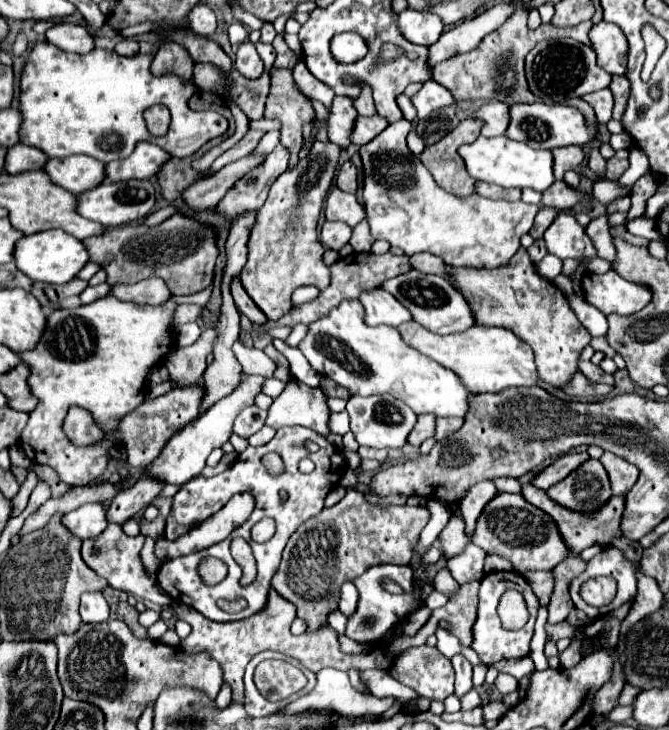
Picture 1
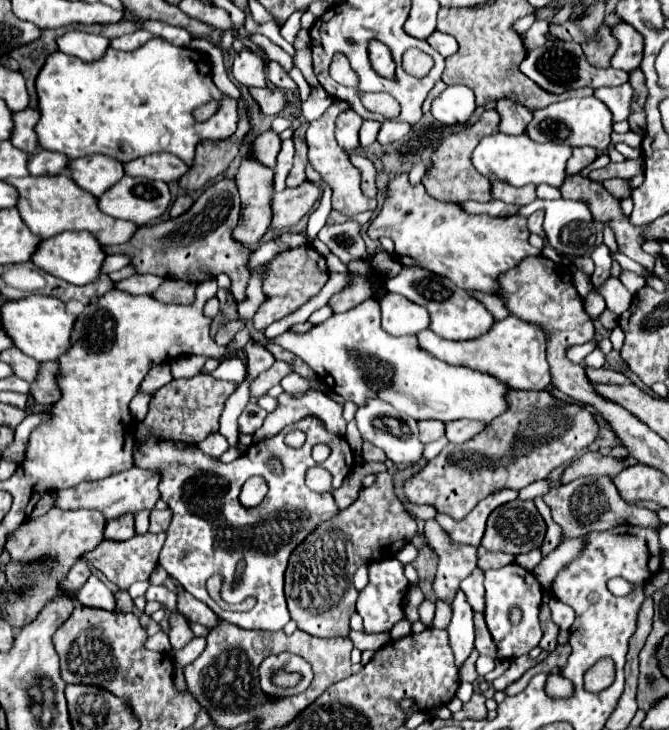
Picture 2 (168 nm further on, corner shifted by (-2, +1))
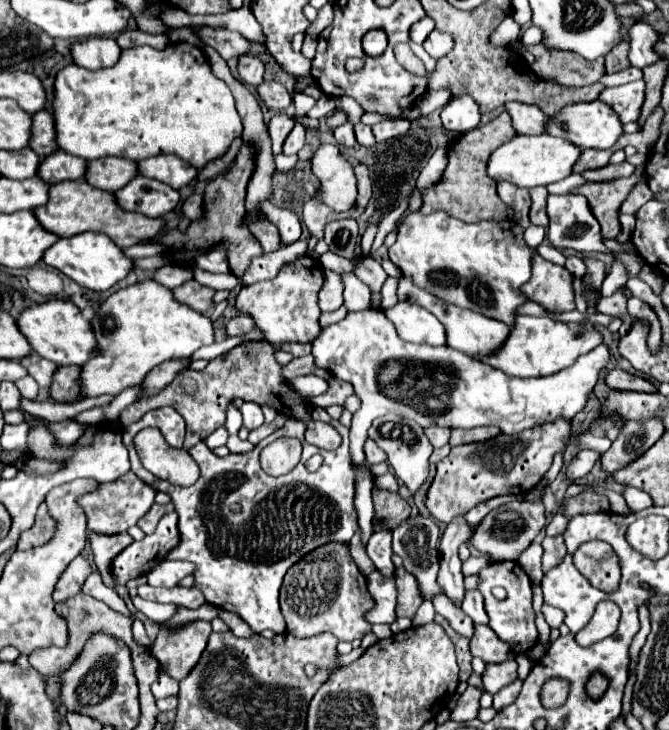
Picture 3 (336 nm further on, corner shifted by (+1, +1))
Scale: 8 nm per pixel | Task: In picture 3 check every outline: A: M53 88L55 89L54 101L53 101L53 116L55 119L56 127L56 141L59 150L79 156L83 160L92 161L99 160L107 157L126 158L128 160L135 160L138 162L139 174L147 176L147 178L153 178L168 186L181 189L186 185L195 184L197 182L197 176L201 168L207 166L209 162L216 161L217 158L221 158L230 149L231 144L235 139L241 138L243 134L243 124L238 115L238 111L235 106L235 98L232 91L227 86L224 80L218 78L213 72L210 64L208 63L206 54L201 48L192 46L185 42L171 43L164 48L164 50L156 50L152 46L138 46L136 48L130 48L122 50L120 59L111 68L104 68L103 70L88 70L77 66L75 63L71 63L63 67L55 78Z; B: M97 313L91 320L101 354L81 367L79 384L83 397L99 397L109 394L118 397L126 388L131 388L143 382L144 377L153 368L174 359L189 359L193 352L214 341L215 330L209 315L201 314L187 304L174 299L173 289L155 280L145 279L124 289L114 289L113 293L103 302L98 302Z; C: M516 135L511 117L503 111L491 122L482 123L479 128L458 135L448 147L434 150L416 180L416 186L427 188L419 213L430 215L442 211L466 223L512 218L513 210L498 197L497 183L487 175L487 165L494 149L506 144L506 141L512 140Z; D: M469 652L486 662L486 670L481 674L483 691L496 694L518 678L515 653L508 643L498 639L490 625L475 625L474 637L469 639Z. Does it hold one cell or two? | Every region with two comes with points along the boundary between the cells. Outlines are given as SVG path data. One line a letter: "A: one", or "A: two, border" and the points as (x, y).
A: two, border (138, 162), (153, 155), (173, 154), (193, 165), (198, 171)
B: one
C: two, border (447, 147), (447, 164), (441, 176), (427, 189)
D: two, border (513, 659), (508, 658), (503, 661), (486, 663)

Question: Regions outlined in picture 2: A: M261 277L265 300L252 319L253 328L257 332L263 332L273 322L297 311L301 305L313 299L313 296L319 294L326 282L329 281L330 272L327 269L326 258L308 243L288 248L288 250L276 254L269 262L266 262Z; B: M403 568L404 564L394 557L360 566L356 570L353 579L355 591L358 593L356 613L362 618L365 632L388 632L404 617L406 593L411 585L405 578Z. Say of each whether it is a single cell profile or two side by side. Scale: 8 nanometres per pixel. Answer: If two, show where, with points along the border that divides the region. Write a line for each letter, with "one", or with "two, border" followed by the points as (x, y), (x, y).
A: one
B: two, border (368, 565), (367, 582), (359, 593)

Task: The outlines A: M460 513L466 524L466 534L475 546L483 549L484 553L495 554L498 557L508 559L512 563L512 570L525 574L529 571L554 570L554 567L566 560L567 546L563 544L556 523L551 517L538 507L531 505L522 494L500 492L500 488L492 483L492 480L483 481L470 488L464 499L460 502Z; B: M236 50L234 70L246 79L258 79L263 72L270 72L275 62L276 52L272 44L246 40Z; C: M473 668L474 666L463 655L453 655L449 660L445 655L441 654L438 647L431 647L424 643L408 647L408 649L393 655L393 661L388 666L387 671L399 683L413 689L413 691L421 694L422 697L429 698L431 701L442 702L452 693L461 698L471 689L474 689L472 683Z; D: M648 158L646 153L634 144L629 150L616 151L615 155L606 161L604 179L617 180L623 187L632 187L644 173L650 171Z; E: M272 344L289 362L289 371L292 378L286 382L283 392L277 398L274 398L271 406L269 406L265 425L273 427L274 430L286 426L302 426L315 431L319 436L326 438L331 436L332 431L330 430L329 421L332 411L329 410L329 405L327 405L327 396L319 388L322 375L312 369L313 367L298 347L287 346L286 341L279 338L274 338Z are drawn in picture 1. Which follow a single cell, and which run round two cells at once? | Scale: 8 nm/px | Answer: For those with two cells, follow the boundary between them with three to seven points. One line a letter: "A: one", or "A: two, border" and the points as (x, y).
A: two, border (500, 492), (481, 511), (471, 538)
B: two, border (254, 43), (254, 49), (263, 63), (264, 71)
C: two, border (450, 660), (453, 670), (454, 692)
D: two, border (628, 150), (627, 159), (629, 165), (616, 179)
E: two, border (292, 378), (302, 380), (310, 386), (318, 387)

